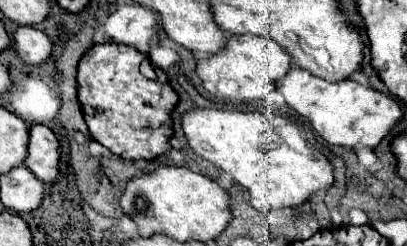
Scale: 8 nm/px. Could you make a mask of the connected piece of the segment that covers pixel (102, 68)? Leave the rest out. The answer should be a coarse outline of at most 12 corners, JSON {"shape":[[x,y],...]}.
{"shape":[[95,44],[77,72],[93,140],[125,160],[171,150],[179,96],[143,52]]}

